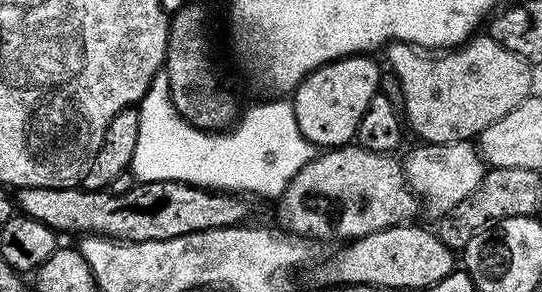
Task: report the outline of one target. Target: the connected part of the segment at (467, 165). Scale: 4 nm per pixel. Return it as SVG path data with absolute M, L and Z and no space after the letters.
M461 140L451 144L428 144L425 142L417 145L404 159L406 181L410 189L424 205L424 212L431 218L437 218L447 212L456 202L468 198L476 186L480 186L482 175L488 171L477 147L471 141Z

